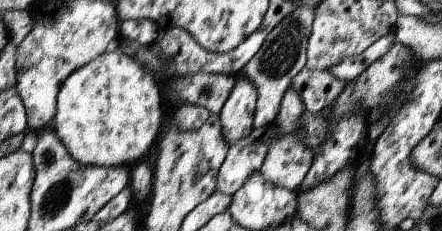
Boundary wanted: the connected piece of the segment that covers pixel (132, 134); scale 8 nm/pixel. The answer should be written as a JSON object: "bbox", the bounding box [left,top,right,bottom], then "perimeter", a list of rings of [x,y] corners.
{"bbox":[50,45,162,167],"perimeter":[[[114,45],[88,65],[76,69],[64,81],[59,93],[56,117],[50,126],[66,146],[68,153],[80,165],[120,167],[122,163],[142,159],[142,155],[146,155],[146,149],[154,143],[162,121],[162,111],[158,111],[158,107],[162,107],[160,87],[156,85],[150,69],[140,65],[134,56],[126,55],[126,51]]]}

